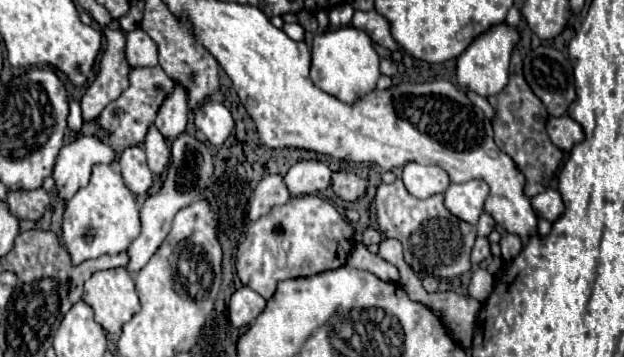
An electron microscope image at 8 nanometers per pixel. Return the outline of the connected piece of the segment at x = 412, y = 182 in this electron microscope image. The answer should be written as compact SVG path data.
M409 162L403 168L403 182L405 188L417 196L417 198L429 198L433 194L445 192L447 186L451 184L449 174L435 164L417 164L417 162Z

